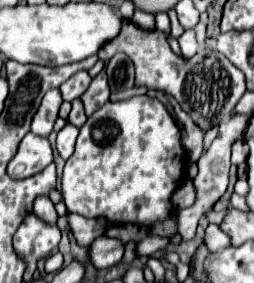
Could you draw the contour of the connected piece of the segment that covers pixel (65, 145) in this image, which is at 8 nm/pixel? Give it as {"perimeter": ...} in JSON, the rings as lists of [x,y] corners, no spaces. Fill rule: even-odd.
{"perimeter":[[[66,124],[60,132],[58,132],[58,140],[56,140],[56,150],[60,152],[62,158],[70,158],[70,154],[74,152],[74,142],[76,142],[76,136],[78,136],[78,126],[74,124]]]}

